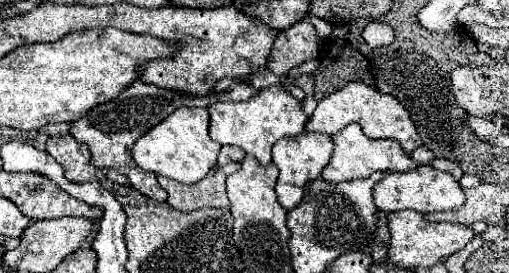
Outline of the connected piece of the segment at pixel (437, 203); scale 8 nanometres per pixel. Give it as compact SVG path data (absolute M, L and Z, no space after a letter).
M419 166L411 172L387 172L373 188L373 202L385 214L407 210L407 208L417 210L421 214L429 214L429 212L455 210L455 208L463 206L465 194L463 194L459 182L451 174L435 170L431 166Z

